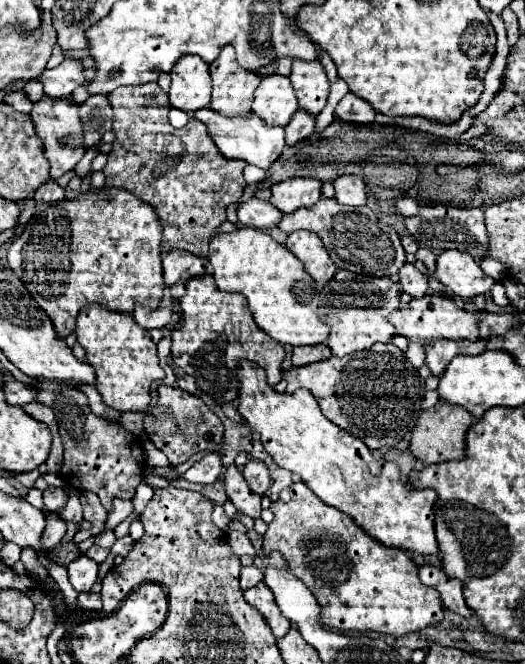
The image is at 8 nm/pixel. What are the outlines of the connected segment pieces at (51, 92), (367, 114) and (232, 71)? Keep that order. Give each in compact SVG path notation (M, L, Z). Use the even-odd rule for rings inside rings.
M65 59L55 69L45 69L39 75L39 81L43 83L45 95L51 99L67 99L75 87L83 85L83 67L79 61Z
M347 93L339 105L335 107L335 119L345 121L345 123L355 123L355 125L373 125L377 123L377 113L367 105L361 97L355 93Z
M223 47L221 55L209 65L209 73L213 79L213 97L211 109L225 117L245 117L251 111L251 95L255 93L261 77L257 73L247 73L235 59L235 51L231 47Z

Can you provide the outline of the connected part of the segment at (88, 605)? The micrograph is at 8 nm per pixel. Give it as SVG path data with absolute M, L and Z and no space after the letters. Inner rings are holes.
M81 595L77 597L77 607L81 611L101 611L101 597L99 595Z

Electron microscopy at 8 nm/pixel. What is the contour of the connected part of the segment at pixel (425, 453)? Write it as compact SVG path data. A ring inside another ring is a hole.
M439 401L433 409L423 411L421 417L417 419L417 425L409 441L409 451L413 453L413 457L417 457L425 465L465 459L465 439L471 423L473 423L473 417L465 409L457 409L457 405L441 405Z

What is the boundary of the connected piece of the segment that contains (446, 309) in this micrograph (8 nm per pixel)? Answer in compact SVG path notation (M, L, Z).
M425 295L421 299L413 299L403 309L397 309L395 313L391 313L389 321L397 327L397 331L403 337L407 337L409 341L419 341L419 343L431 343L437 339L451 339L451 341L461 341L461 339L477 341L479 339L477 313L465 311L457 307L453 299L447 299L441 295Z

